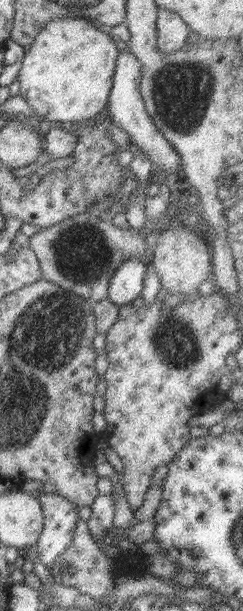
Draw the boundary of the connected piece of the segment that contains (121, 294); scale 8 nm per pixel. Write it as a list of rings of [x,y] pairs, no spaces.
[[[136,257],[124,261],[112,275],[107,288],[107,298],[117,305],[132,303],[144,288],[146,263]]]

